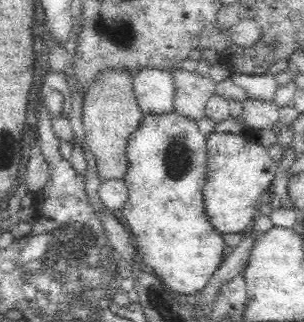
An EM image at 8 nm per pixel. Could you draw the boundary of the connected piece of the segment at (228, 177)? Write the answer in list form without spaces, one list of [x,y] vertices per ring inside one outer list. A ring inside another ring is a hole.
[[[213,132],[206,140],[206,156],[207,182],[202,195],[207,218],[221,234],[240,233],[247,228],[259,194],[275,177],[278,163],[269,157],[268,148],[241,134]]]

